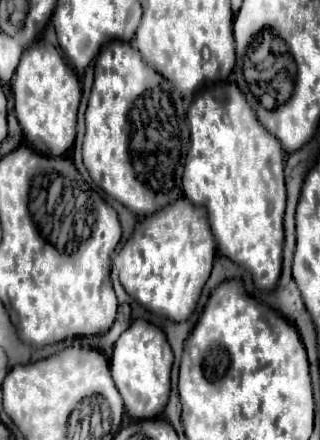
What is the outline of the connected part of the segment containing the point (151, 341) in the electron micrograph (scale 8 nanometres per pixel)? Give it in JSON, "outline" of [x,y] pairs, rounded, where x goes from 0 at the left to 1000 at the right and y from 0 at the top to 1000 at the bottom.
{"outline":[[[422,727],[372,764],[347,809],[347,855],[359,864],[366,886],[384,900],[397,936],[416,950],[491,950],[509,936],[534,886],[534,827],[534,786],[497,745],[447,727]]]}

